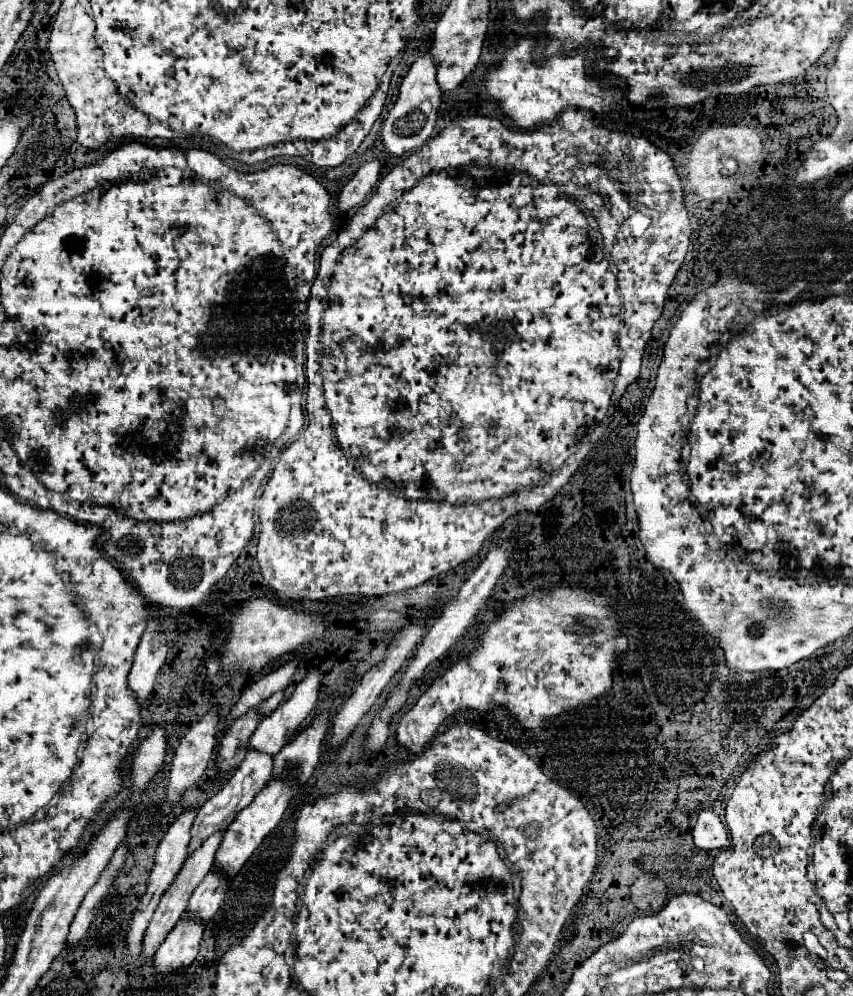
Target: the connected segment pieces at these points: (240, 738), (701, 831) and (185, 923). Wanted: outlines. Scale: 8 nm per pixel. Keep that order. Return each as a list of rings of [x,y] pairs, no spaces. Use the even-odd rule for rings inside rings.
[[[253,708],[251,712],[245,712],[243,716],[235,718],[231,728],[225,730],[221,744],[219,744],[219,756],[217,756],[221,774],[225,774],[241,764],[241,760],[245,758],[245,752],[247,752],[249,738],[263,718],[265,718],[263,712]]]
[[[701,810],[697,824],[693,828],[695,846],[701,850],[719,850],[731,844],[727,828],[723,826],[721,818],[713,810]]]
[[[185,912],[179,918],[179,924],[165,936],[163,944],[155,952],[155,968],[163,974],[183,970],[187,968],[197,952],[199,952],[199,942],[203,936],[203,920],[195,916],[195,912]]]

